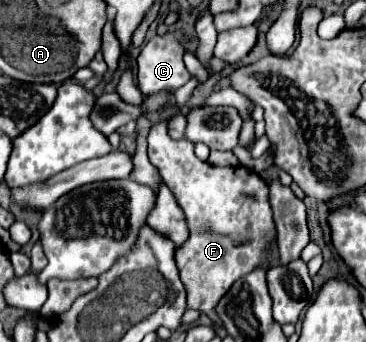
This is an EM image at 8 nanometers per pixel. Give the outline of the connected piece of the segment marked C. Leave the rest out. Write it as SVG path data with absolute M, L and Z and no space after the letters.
M182 32L156 36L140 50L138 86L142 92L176 92L190 80L182 54L188 38Z

